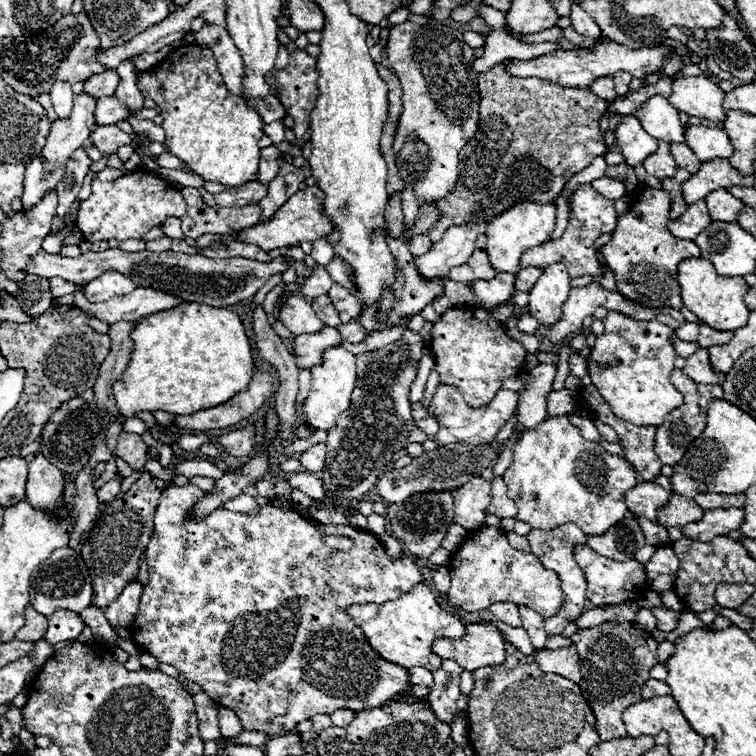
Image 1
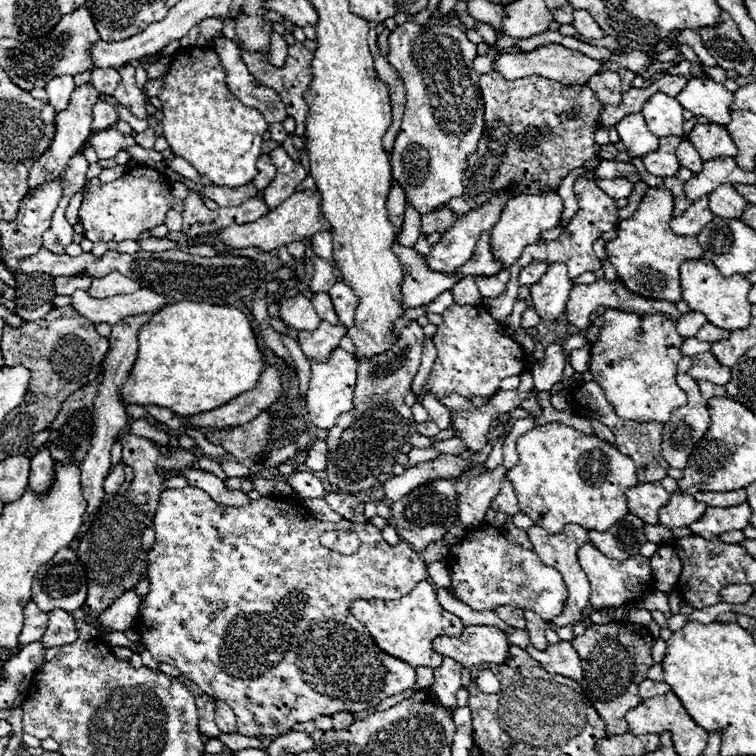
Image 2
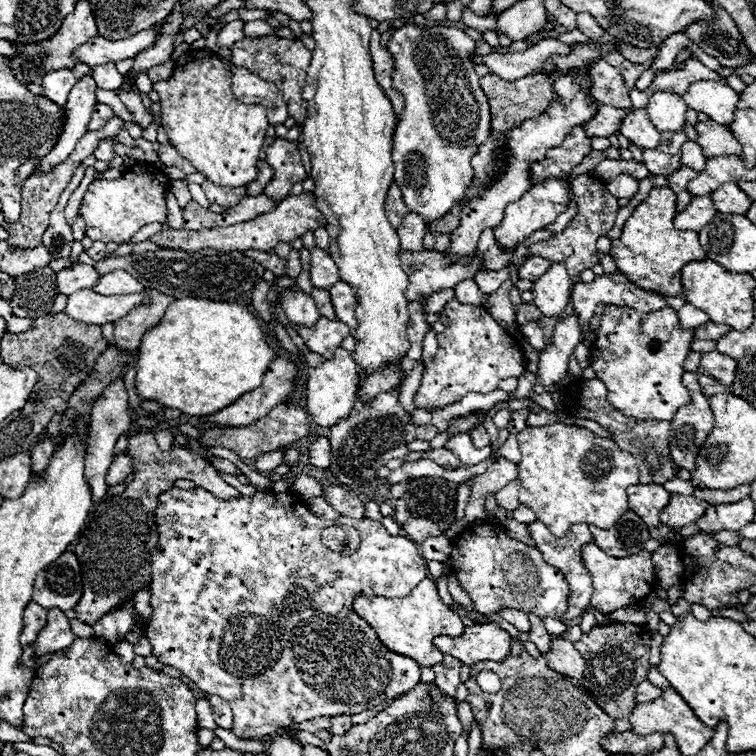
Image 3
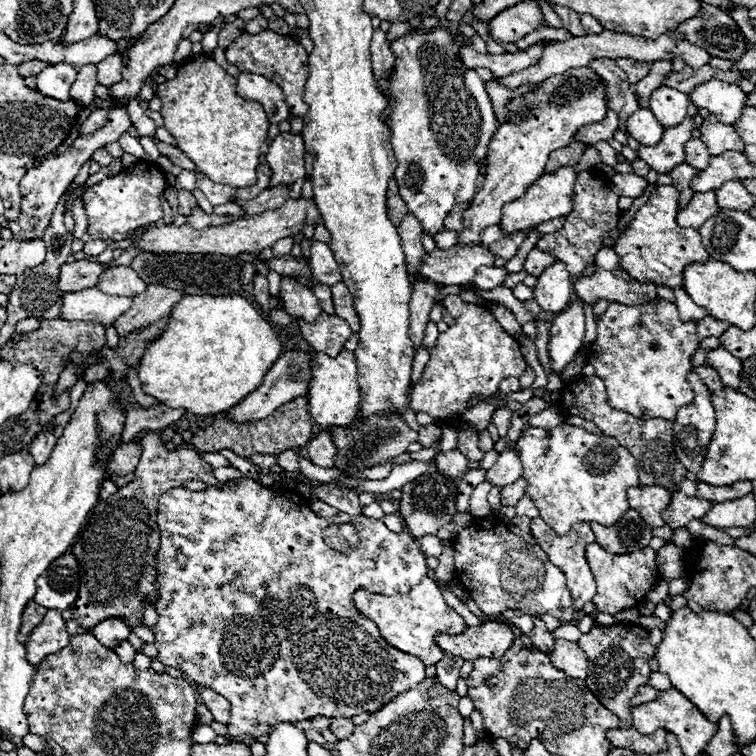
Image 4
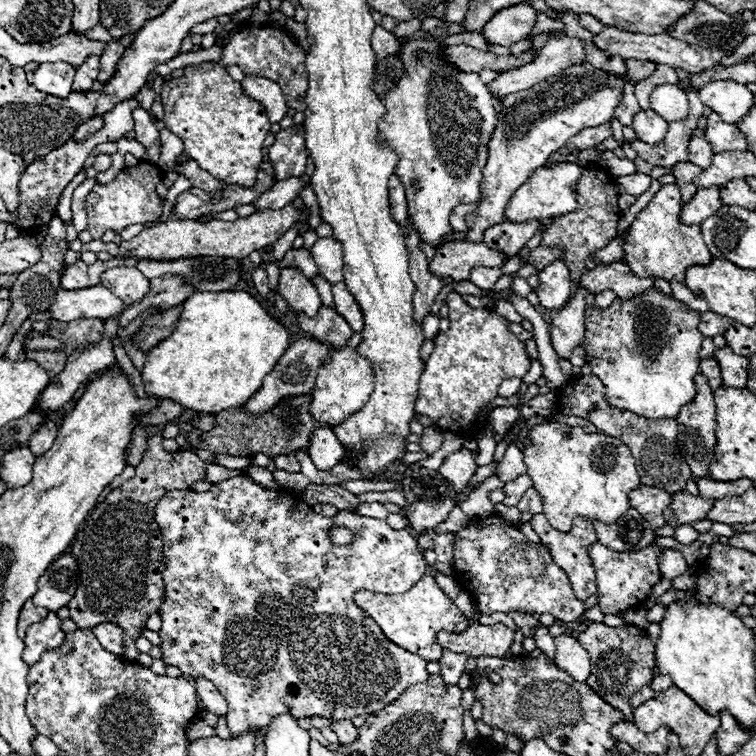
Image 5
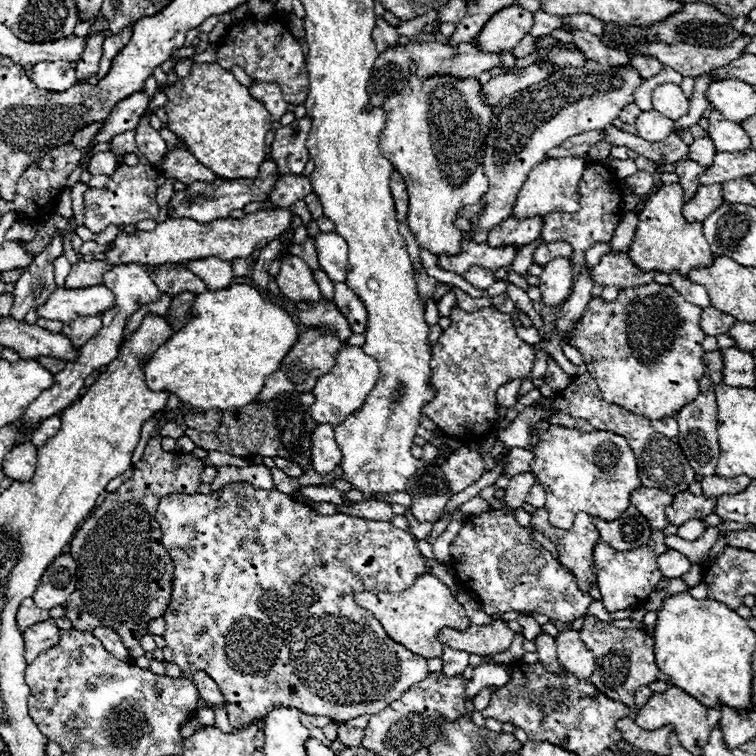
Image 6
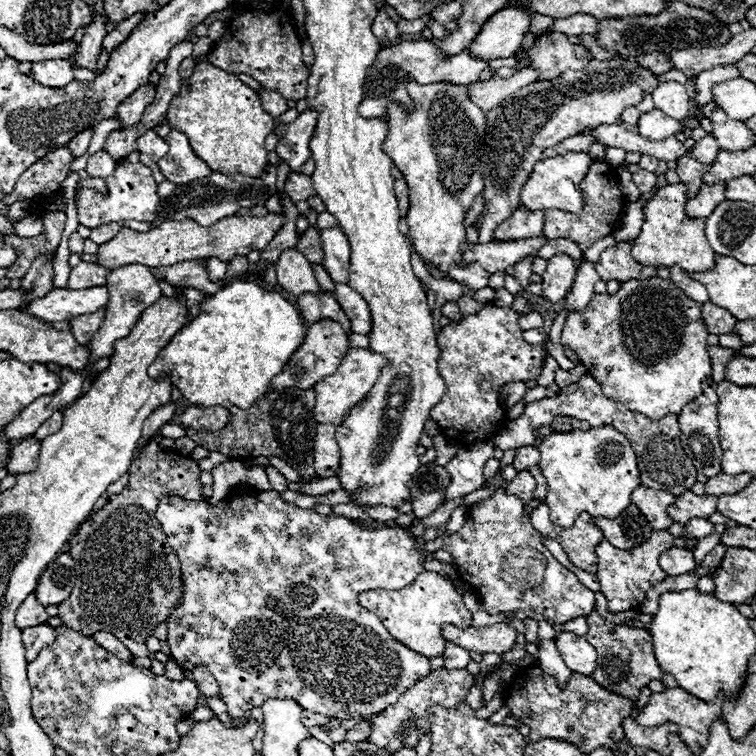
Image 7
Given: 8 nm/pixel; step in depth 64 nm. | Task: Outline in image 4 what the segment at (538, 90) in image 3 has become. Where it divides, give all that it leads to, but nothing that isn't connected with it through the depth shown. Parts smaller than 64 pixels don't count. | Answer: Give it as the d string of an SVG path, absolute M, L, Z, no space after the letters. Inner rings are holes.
M496 78L490 80L490 82L486 82L486 90L490 92L490 100L494 100L494 112L496 112L496 118L498 118L500 124L502 124L502 120L506 120L506 116L508 116L508 108L506 108L508 100L514 98L514 96L520 96L520 94L524 94L524 92L528 92L528 90L532 90L534 86L536 86L536 84L528 84L526 88L516 88L514 92L510 92L510 90L502 88Z

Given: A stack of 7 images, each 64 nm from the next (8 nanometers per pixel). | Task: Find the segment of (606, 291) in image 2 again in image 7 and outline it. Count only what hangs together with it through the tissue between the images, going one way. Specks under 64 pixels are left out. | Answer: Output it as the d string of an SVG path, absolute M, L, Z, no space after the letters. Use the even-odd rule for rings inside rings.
M620 242L608 250L602 252L600 260L598 260L598 272L602 280L618 280L618 282L626 282L626 280L644 280L656 274L654 266L644 266L638 264L632 254L632 242Z

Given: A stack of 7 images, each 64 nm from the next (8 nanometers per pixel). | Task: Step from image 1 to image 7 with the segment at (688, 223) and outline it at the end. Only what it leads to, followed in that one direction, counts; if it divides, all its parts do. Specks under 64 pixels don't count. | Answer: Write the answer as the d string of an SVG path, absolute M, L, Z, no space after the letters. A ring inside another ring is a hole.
M702 184L698 196L688 200L686 212L692 218L708 218L722 200L726 200L726 186L724 184L712 184L712 186Z

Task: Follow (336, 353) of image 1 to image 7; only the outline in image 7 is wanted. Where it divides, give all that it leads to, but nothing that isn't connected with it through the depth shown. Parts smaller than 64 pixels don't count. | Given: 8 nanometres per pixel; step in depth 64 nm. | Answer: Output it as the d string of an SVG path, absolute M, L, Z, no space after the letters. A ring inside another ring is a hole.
M352 348L346 358L342 360L342 364L338 366L338 370L332 376L322 378L314 390L316 390L316 406L314 406L314 418L322 424L334 424L340 426L344 422L344 418L348 416L348 412L360 402L364 400L364 396L370 392L370 388L374 386L374 382L380 376L380 370L386 366L386 358L364 350L364 348Z

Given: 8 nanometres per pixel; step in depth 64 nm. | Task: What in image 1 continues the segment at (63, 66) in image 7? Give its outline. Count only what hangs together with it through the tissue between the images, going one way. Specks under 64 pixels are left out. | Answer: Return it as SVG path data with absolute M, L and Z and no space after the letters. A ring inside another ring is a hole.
M56 80L52 84L52 88L50 88L50 98L52 98L52 106L54 106L54 112L58 114L58 118L70 116L70 112L72 112L72 100L74 100L72 84L70 82Z

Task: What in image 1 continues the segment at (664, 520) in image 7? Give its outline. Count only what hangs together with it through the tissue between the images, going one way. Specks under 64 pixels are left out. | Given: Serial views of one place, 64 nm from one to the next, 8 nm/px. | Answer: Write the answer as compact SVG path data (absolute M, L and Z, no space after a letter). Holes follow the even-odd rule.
M640 482L630 492L626 492L628 510L638 518L648 518L656 522L656 512L662 504L670 500L672 492L664 490L660 484L654 482Z

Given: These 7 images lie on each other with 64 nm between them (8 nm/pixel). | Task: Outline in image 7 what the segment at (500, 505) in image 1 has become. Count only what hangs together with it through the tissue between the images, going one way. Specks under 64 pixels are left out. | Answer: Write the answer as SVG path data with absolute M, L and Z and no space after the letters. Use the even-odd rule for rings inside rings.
M522 470L516 474L516 478L506 486L506 492L520 496L524 502L530 502L534 498L536 490L536 480L528 470Z

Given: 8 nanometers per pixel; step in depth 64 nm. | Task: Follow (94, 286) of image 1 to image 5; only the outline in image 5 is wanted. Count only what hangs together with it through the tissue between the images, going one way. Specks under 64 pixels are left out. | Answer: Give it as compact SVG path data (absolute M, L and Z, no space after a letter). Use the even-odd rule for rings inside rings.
M118 266L102 274L102 286L110 288L114 296L122 298L126 308L140 302L150 292L150 280L136 266Z

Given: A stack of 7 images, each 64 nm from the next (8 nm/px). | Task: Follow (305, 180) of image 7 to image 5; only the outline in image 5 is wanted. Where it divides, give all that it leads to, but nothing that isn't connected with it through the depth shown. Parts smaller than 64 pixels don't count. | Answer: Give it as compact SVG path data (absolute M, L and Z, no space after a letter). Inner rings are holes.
M288 178L288 180L278 180L268 192L264 192L256 202L256 210L264 210L264 208L272 208L272 210L280 210L286 204L290 204L296 196L300 196L300 192L306 188L306 182L300 178Z

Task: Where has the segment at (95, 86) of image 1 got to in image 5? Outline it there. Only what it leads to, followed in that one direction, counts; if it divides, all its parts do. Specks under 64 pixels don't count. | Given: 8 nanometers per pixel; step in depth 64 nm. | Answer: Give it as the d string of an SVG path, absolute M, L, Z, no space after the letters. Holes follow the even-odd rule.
M120 40L106 42L106 48L104 48L102 56L100 56L100 74L98 74L100 82L110 80L110 76L114 74L116 64L118 64L118 60L122 58L122 52L124 52L124 46L120 44Z

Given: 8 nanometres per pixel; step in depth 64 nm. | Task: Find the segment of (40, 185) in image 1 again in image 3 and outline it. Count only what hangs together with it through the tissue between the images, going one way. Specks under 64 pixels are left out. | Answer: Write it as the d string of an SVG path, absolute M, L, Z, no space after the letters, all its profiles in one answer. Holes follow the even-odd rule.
M90 72L88 76L82 76L70 90L70 96L66 102L64 132L58 138L58 144L52 148L52 152L40 160L40 168L38 168L40 172L46 172L50 164L58 164L66 160L66 156L70 156L76 142L86 134L86 126L90 122L94 104L96 104L96 82Z

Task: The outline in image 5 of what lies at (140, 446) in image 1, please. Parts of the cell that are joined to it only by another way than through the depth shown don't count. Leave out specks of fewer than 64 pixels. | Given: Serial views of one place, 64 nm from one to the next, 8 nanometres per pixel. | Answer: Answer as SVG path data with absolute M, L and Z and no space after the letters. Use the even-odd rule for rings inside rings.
M152 434L148 440L148 450L144 452L142 462L136 466L136 476L122 484L120 488L112 490L102 504L90 512L86 524L74 538L74 544L70 546L70 554L78 562L78 588L74 598L68 604L70 620L80 630L92 630L94 626L102 622L116 624L124 630L124 658L136 660L140 656L140 650L136 648L136 638L140 638L140 632L144 630L144 624L150 614L158 612L164 602L164 554L162 554L162 540L160 540L160 526L154 522L154 508L158 500L172 490L192 490L192 484L206 478L206 462L200 460L190 450L178 450L178 452L166 452L162 448L162 434Z

